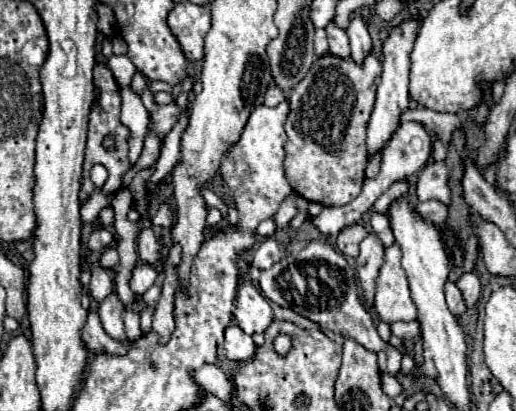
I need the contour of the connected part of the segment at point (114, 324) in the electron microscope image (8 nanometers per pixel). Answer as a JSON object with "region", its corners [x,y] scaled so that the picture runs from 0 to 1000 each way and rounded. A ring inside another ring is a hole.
{"region":[[[209,718],[194,742],[190,742],[190,766],[194,766],[194,781],[198,781],[198,796],[202,805],[217,820],[217,825],[240,825],[240,776],[236,776],[236,762],[240,757],[260,757],[260,762],[275,762],[283,747],[283,737],[264,723],[260,737],[240,737],[233,732],[229,718]]]}

